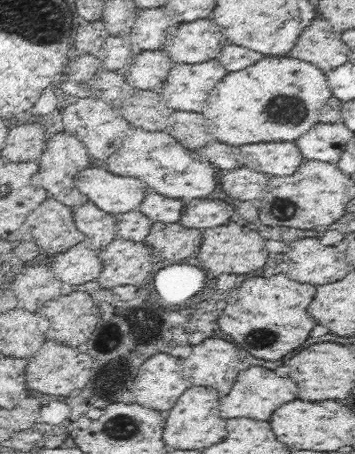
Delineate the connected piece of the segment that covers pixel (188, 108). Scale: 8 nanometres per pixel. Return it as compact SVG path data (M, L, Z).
M208 60L203 64L195 63L175 63L167 84L163 88L163 102L174 111L183 112L203 112L208 106L205 100L208 100L209 90L227 74L227 69L221 64L220 60Z

